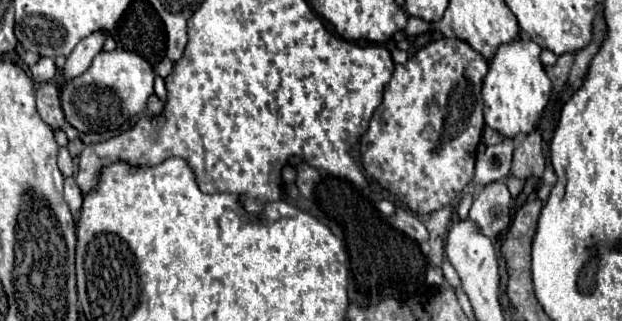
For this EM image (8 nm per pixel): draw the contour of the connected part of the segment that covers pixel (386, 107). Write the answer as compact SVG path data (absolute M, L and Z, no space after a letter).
M463 39L433 41L417 51L407 63L395 65L395 73L383 91L383 103L375 109L367 133L361 135L359 151L367 177L401 199L419 217L451 205L473 179L475 151L485 129L481 103L481 75L485 75L485 61L487 59Z

